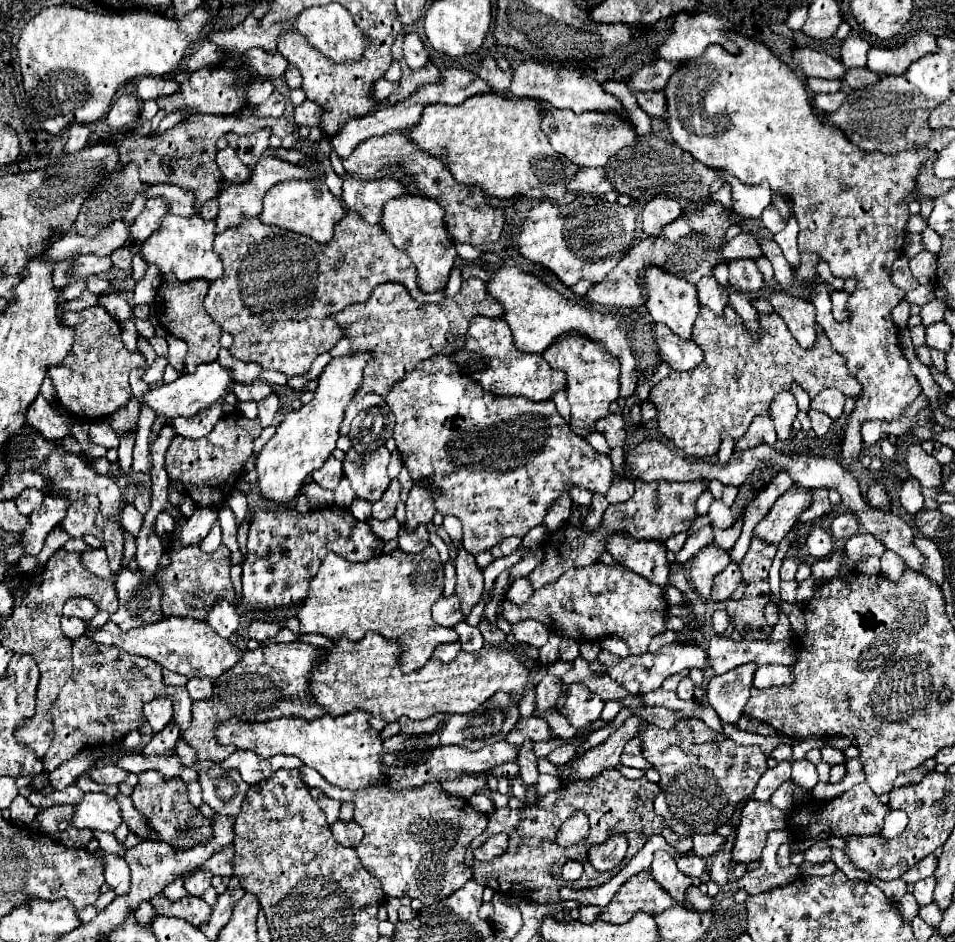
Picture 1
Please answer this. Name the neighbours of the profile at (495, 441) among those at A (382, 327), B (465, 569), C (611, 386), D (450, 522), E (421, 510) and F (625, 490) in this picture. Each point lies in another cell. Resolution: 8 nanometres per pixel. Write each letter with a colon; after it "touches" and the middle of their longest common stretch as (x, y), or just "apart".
A: touches (416, 367)
B: touches (467, 550)
C: touches (575, 432)
D: touches (460, 522)
E: touches (434, 502)
F: touches (609, 486)

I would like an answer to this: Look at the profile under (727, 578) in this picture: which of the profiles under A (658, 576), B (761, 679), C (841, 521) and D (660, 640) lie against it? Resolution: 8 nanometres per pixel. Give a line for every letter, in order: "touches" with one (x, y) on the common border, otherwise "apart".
A: apart
B: apart
C: apart
D: apart

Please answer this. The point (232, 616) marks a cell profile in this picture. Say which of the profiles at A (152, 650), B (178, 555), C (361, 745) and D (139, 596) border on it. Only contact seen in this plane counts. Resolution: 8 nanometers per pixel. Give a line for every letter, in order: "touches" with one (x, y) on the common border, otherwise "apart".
A: touches (214, 631)
B: touches (216, 601)
C: apart
D: apart

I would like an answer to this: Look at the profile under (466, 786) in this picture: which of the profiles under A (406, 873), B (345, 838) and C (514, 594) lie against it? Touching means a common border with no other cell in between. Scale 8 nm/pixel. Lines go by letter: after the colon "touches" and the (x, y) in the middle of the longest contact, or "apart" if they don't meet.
A: touches (451, 794)
B: apart
C: apart

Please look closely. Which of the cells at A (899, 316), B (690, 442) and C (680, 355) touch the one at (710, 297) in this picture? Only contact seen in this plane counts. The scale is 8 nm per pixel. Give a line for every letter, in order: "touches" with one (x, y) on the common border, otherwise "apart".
A: apart
B: touches (712, 311)
C: apart

